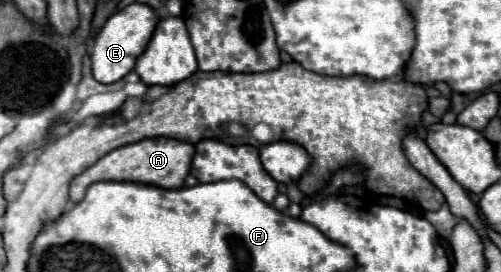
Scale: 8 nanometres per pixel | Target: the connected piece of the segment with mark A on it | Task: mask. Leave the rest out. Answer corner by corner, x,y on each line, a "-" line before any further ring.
156,137
156,139
142,139
138,143
124,145
120,149
110,151
102,159
98,159
92,167
88,167
84,173
72,179
70,183
70,201
78,203
88,185
96,181
132,181
132,183
144,183
144,185
156,185
162,189
178,189
182,187
188,171
190,171
190,161
194,155
194,145
178,141
178,139
166,139
166,137

